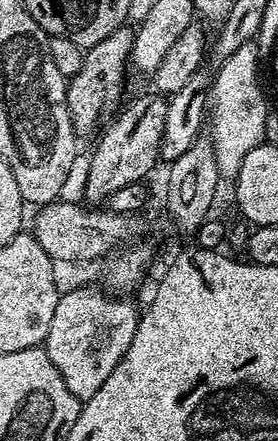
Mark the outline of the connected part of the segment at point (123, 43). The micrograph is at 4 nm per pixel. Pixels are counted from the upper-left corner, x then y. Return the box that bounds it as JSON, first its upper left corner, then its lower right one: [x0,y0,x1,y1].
[65,27,134,135]

